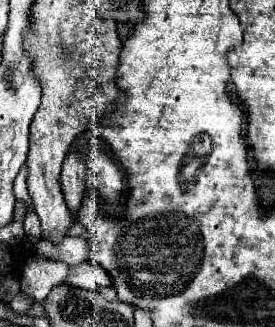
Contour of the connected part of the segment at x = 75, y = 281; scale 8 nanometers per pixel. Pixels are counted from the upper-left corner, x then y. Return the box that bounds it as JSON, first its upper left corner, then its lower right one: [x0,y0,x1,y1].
[63,262,111,290]

